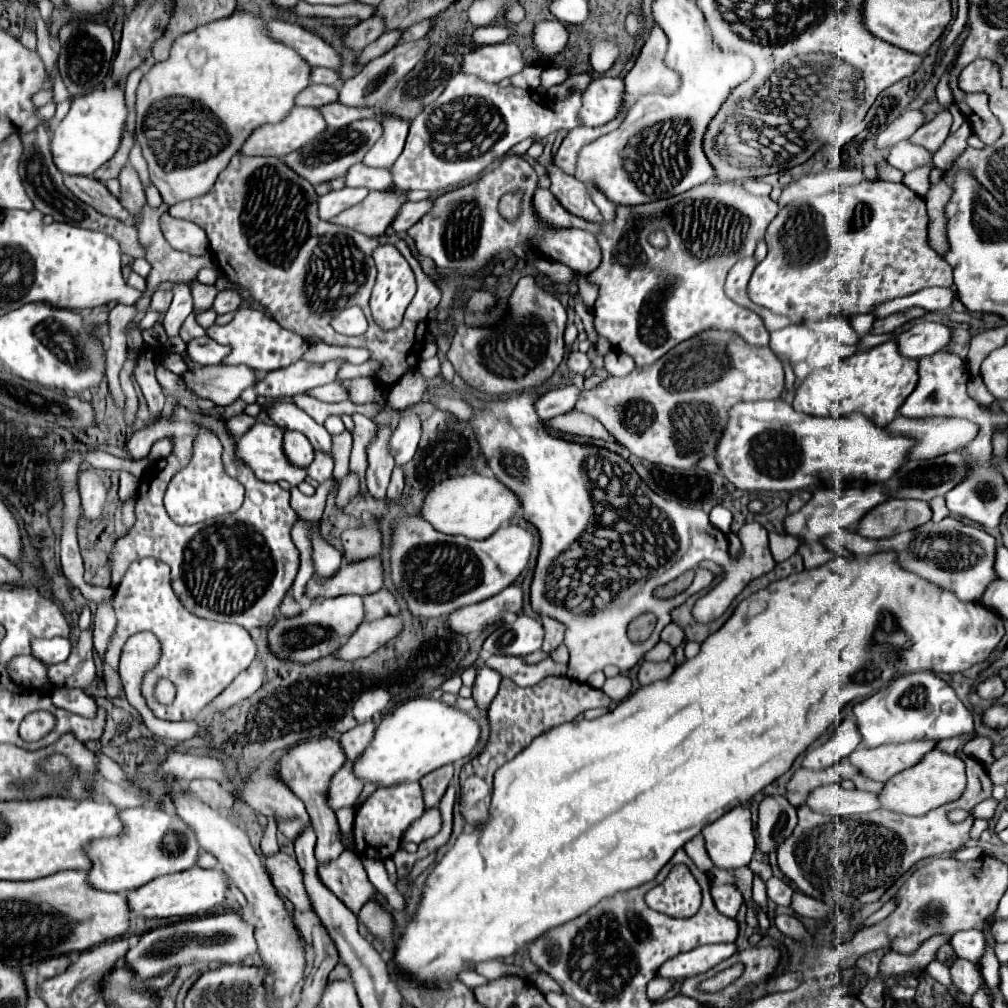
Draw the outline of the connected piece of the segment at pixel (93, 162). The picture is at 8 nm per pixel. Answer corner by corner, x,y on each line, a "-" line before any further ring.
114,82
110,88
96,88
84,96
72,98
68,116
52,130
52,156
62,174
94,174
104,162
108,162
120,146
124,124
128,118
128,106
124,98
124,86

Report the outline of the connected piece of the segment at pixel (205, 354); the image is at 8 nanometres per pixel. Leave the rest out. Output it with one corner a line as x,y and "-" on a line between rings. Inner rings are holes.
202,336
188,342
186,354
192,362
198,362
202,366
216,366
222,364
222,360
230,354
230,348
218,344
216,340
210,340
210,336

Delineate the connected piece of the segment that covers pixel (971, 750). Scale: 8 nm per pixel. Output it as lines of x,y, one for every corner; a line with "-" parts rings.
976,736
974,740
970,740
970,742
962,748
962,752
964,752
966,756
978,760
984,768
988,768
988,766
996,760
994,754
992,754
992,740
988,740
988,738
984,738
984,736

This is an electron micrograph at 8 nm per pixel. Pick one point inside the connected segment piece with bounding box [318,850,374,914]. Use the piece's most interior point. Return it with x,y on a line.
345,877

